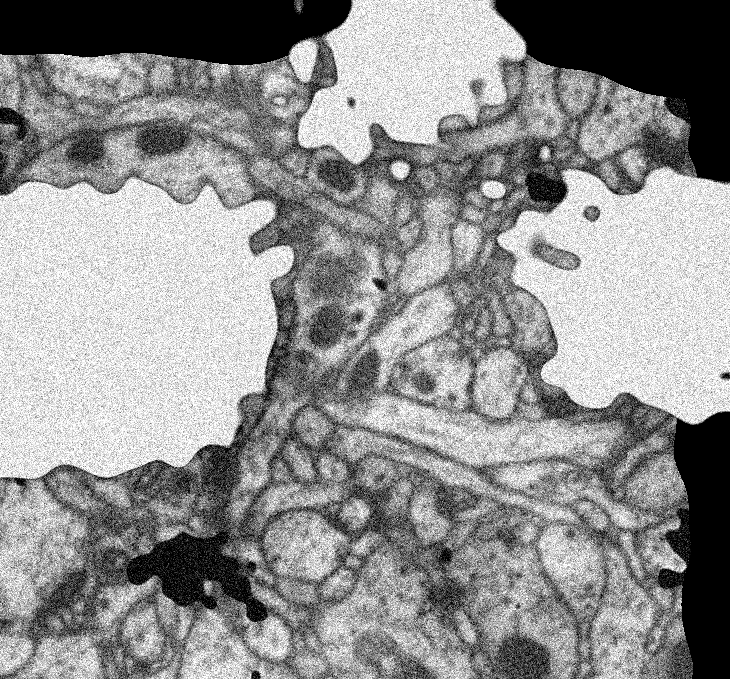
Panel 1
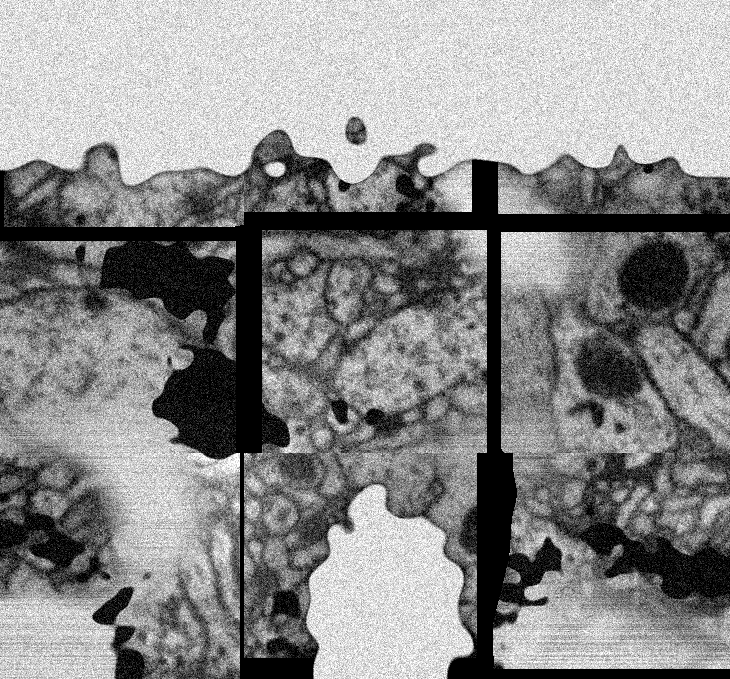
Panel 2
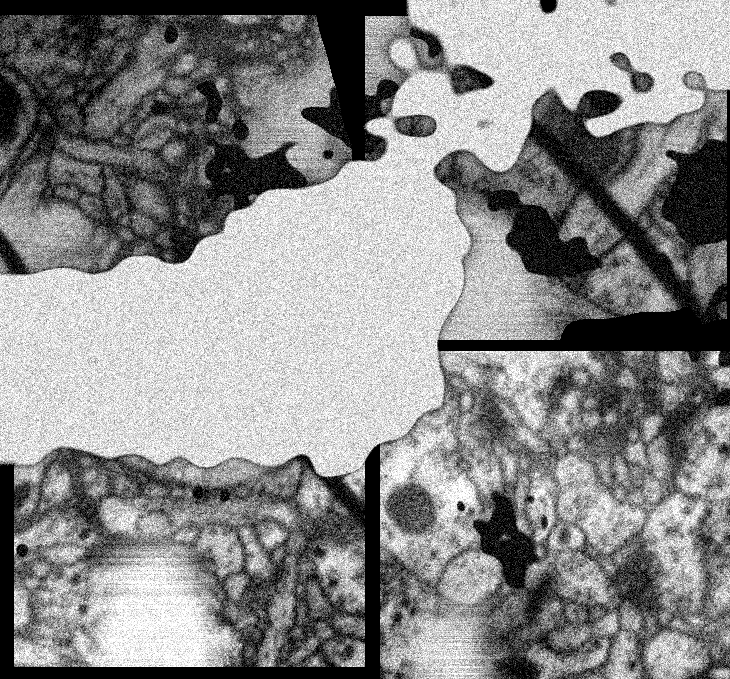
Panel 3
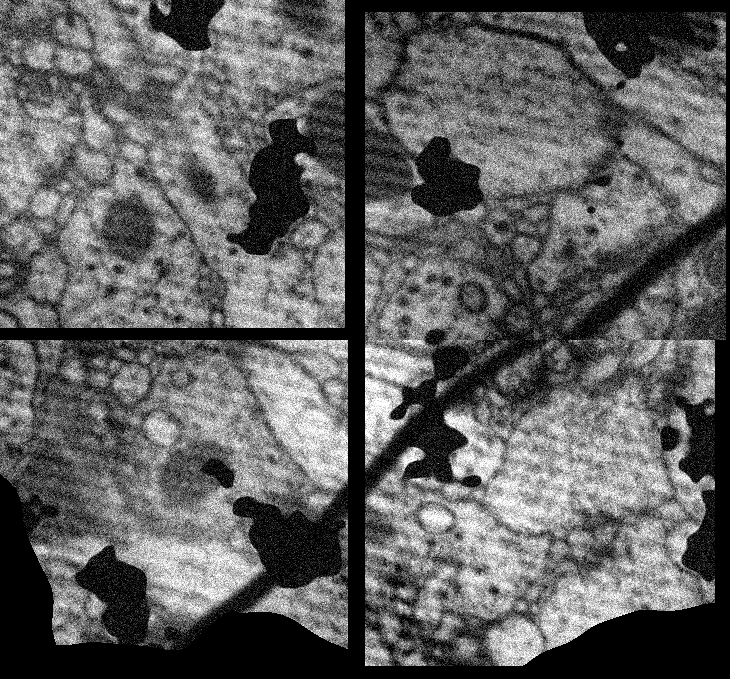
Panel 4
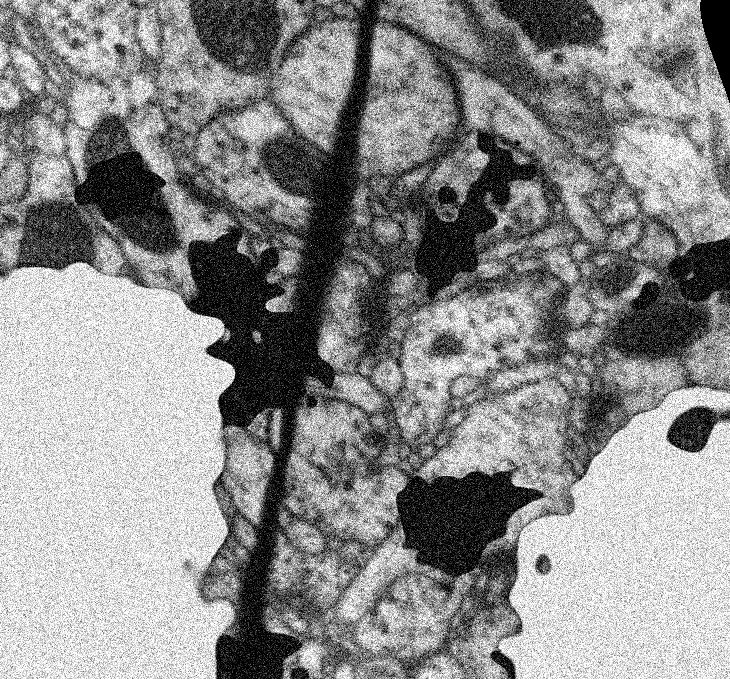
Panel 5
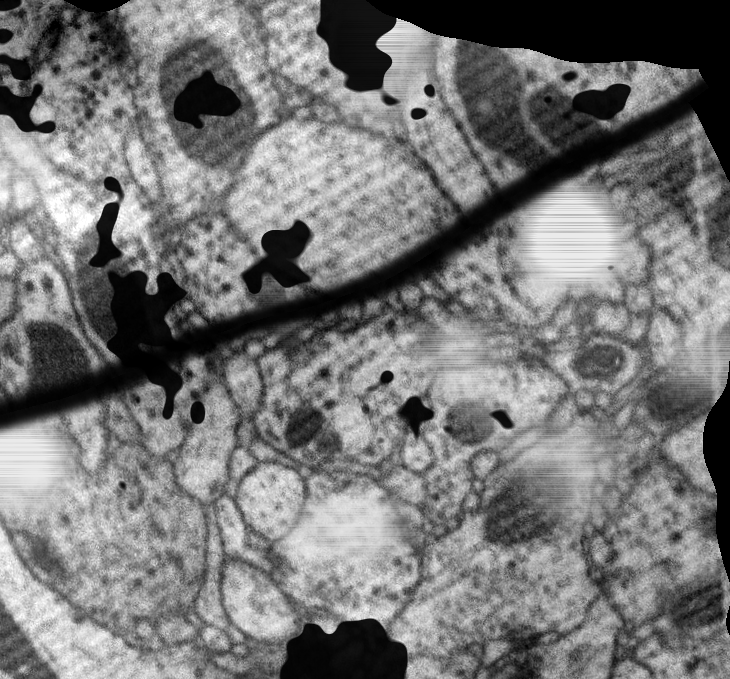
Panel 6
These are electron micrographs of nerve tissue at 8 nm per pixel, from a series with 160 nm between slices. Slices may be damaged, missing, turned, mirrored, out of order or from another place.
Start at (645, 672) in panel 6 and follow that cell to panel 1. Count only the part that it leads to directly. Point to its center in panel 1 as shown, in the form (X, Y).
(4, 655)

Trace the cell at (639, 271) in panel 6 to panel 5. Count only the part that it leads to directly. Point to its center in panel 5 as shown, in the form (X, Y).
(622, 207)

